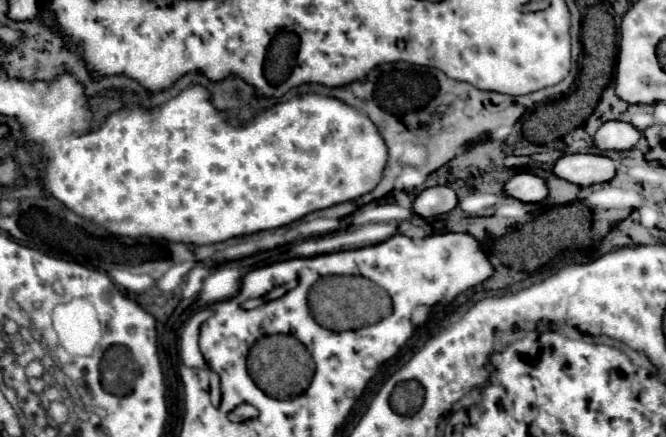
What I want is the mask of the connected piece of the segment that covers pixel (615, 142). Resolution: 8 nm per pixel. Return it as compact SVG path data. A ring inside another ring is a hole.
M604 122L594 134L594 146L598 150L630 150L640 140L640 132L626 122Z

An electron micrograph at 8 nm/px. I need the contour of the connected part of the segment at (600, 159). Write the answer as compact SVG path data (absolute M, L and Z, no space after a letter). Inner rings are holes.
M570 154L554 164L554 174L578 186L592 186L614 178L616 168L608 156L598 154Z

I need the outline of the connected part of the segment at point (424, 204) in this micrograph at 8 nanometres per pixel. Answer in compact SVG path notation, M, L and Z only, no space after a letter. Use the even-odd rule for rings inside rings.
M434 186L426 188L418 198L414 200L414 212L422 218L432 218L438 214L450 212L458 204L456 194L448 186Z

